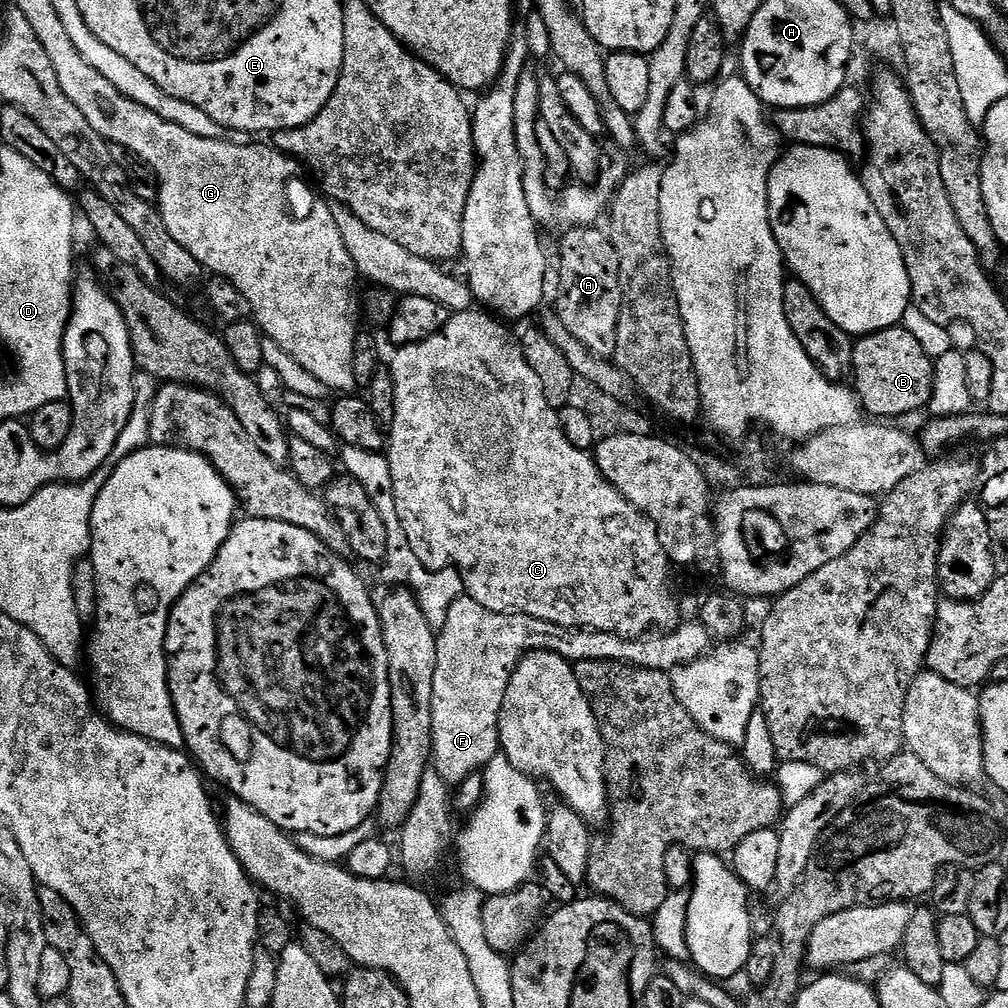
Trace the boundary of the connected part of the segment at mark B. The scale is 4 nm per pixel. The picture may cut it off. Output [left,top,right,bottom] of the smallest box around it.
[851,326,934,418]

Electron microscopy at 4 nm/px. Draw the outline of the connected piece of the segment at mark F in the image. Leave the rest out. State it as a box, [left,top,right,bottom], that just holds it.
[432,594,529,786]

